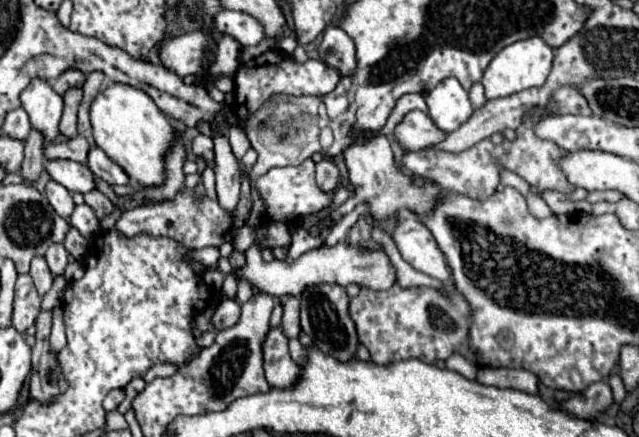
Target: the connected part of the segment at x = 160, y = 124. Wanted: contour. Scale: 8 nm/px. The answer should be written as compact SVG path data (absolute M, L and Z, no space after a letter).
M108 84L92 100L90 124L96 146L120 164L134 182L160 184L164 180L164 148L172 140L172 126L146 92L130 84Z

